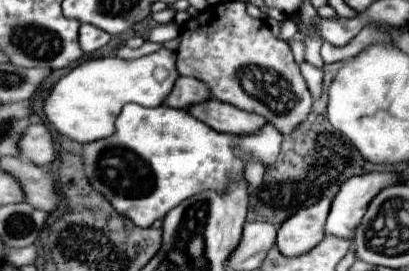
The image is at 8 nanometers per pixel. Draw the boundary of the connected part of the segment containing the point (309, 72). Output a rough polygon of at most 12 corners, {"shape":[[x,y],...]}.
{"shape":[[303,62],[305,78],[313,100],[321,98],[323,70]]}

